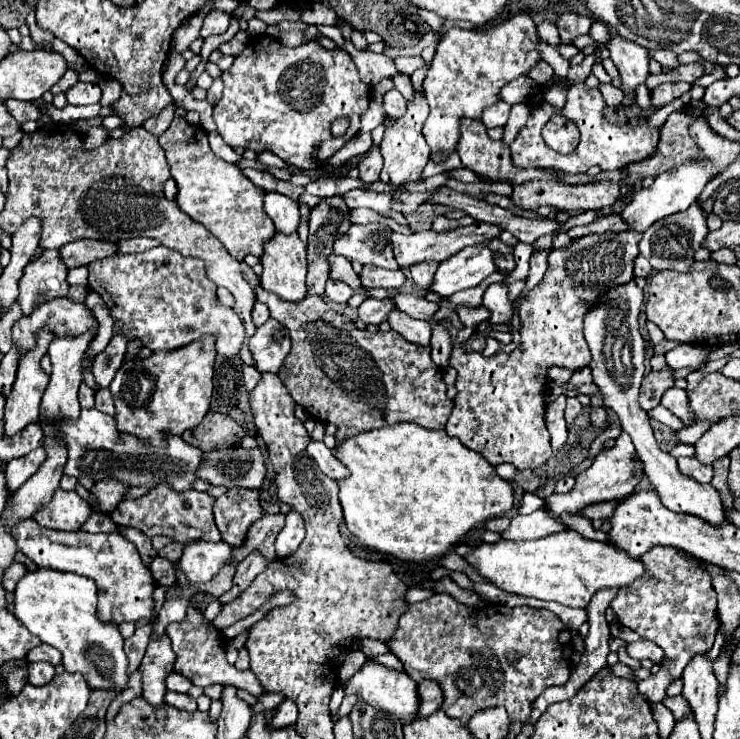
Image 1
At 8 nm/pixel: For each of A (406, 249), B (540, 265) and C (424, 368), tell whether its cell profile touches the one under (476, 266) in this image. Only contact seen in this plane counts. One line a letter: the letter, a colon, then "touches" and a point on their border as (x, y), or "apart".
A: touches (461, 249)
B: apart
C: apart

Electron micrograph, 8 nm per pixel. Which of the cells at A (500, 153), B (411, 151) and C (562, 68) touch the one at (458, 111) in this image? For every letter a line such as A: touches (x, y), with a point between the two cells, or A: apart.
A: touches (459, 127)
B: touches (423, 127)
C: touches (537, 50)

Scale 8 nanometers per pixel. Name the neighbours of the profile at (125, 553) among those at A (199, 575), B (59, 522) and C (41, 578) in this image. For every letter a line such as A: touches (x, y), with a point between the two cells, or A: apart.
A: apart
B: touches (52, 528)
C: touches (95, 586)

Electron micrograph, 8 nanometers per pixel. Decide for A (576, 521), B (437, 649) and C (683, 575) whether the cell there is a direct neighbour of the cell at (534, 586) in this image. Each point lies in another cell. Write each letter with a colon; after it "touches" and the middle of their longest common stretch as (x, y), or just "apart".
A: touches (587, 538)
B: touches (598, 591)
C: touches (637, 577)

